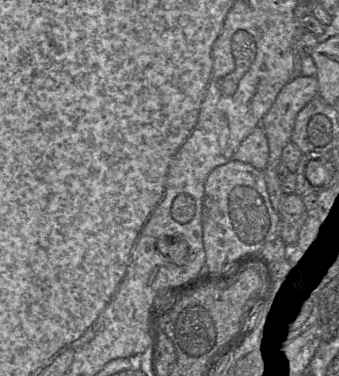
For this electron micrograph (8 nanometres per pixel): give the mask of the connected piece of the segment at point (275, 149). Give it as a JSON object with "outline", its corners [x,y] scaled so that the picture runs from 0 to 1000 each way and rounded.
{"outline":[[[885,202],[879,207],[858,210],[829,237],[811,271],[767,322],[764,335],[779,346],[794,386],[794,423],[788,444],[776,457],[802,548],[820,566],[823,545],[844,521],[832,500],[832,481],[841,471],[820,465],[820,441],[832,428],[832,399],[858,375],[876,303],[917,263],[932,258],[938,250],[941,226],[932,202]]]}

